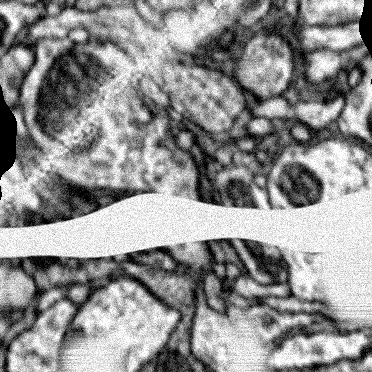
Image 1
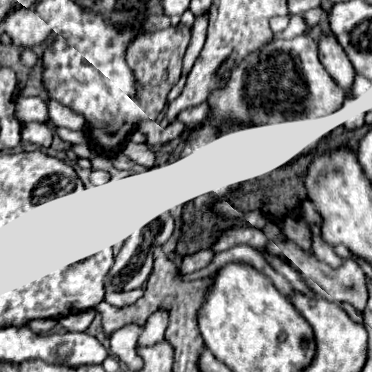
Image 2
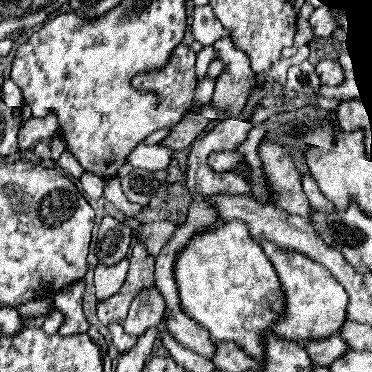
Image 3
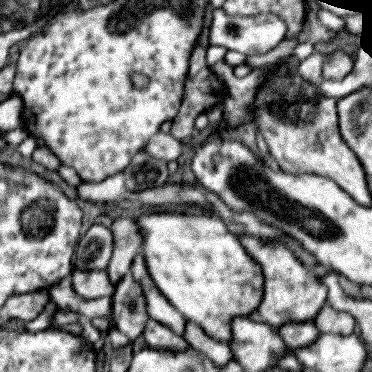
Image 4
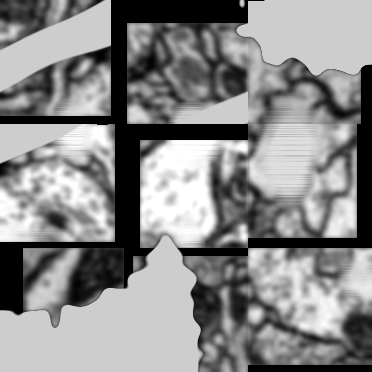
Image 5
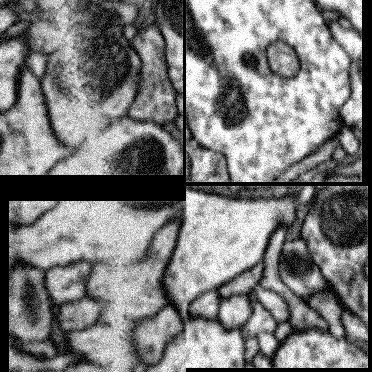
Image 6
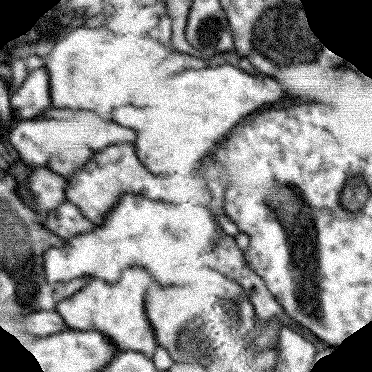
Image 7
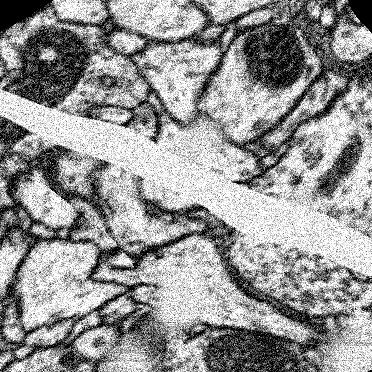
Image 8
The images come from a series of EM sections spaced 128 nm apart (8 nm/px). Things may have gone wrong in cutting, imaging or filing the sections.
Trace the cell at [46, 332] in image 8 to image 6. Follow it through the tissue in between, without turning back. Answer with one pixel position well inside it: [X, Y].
[267, 344]

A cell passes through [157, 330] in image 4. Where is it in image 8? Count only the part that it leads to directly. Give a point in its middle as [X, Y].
[119, 307]

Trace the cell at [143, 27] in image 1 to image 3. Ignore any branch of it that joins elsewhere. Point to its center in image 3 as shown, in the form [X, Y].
[174, 82]

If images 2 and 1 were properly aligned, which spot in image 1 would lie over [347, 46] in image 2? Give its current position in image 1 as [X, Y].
[11, 41]

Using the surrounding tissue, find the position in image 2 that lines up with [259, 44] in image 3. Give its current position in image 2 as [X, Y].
[246, 6]

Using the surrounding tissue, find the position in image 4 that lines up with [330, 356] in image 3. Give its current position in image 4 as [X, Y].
[320, 350]

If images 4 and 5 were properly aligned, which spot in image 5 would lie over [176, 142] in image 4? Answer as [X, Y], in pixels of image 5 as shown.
[251, 316]

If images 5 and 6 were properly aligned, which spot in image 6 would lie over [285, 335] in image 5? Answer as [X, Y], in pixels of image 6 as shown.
[177, 99]

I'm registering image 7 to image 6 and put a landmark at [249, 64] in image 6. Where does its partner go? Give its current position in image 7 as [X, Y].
[323, 213]

